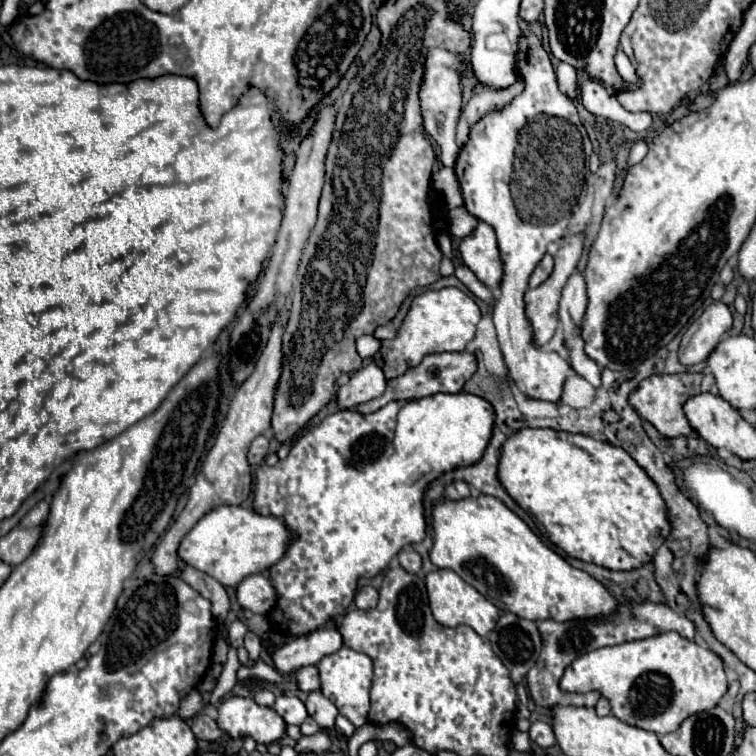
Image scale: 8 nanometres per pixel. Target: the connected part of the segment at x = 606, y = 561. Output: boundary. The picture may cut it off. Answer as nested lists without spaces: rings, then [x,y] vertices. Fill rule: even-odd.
[[[519,429],[515,435],[511,435],[503,445],[501,445],[501,459],[499,459],[499,469],[497,469],[497,477],[499,483],[503,485],[503,489],[513,497],[513,501],[521,507],[521,509],[529,509],[537,521],[545,527],[547,531],[547,539],[561,547],[569,557],[587,561],[587,563],[595,563],[599,567],[607,567],[607,569],[615,569],[615,571],[629,571],[633,567],[641,567],[641,563],[649,561],[649,555],[653,555],[653,551],[657,549],[657,543],[665,541],[665,531],[669,531],[669,523],[665,523],[665,501],[661,499],[661,493],[657,491],[657,485],[645,475],[645,471],[641,471],[641,467],[637,467],[637,463],[633,463],[633,459],[629,457],[627,451],[621,451],[619,447],[613,447],[605,441],[595,441],[593,437],[587,435],[573,435],[567,431],[555,431],[555,429]]]

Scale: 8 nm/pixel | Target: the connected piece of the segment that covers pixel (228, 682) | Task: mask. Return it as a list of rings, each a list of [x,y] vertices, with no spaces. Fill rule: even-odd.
[[[229,645],[227,661],[223,666],[223,671],[218,678],[215,689],[212,691],[209,705],[216,707],[220,702],[220,699],[236,685],[237,670],[240,666],[241,664],[237,657],[237,650]]]

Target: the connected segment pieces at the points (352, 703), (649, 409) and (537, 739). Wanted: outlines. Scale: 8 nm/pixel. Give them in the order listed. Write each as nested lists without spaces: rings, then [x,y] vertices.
[[[341,647],[333,655],[327,655],[317,665],[321,673],[321,693],[339,709],[343,717],[347,717],[355,727],[361,727],[367,723],[369,713],[369,689],[373,679],[373,663],[365,653],[353,651],[349,647]]]
[[[703,371],[703,373],[675,373],[675,375],[651,375],[649,379],[641,381],[639,387],[629,395],[629,403],[661,435],[665,435],[665,437],[689,435],[691,425],[689,425],[689,421],[683,413],[683,403],[693,395],[709,391],[713,387],[713,383],[715,383],[715,377],[709,371]]]
[[[535,721],[531,723],[531,729],[529,729],[529,737],[533,743],[537,743],[539,747],[551,747],[555,743],[555,737],[553,737],[553,729],[543,723],[543,721]]]

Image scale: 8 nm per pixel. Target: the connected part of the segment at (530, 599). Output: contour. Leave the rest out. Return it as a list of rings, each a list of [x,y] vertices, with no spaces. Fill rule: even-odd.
[[[479,495],[479,497],[465,497],[465,499],[441,499],[441,501],[435,501],[433,503],[433,547],[429,551],[429,559],[435,567],[439,569],[451,569],[455,571],[461,579],[465,579],[469,585],[477,587],[477,591],[481,591],[481,595],[485,595],[495,607],[503,609],[503,611],[511,611],[515,615],[521,615],[523,619],[533,619],[533,621],[541,621],[541,619],[547,619],[547,615],[551,619],[557,619],[557,621],[565,621],[565,619],[583,619],[583,617],[589,617],[589,615],[605,615],[605,611],[613,611],[613,595],[601,585],[597,583],[593,577],[585,575],[585,571],[579,571],[575,567],[571,567],[563,557],[559,557],[553,549],[549,549],[509,507],[505,507],[499,499],[491,497],[491,495]]]

